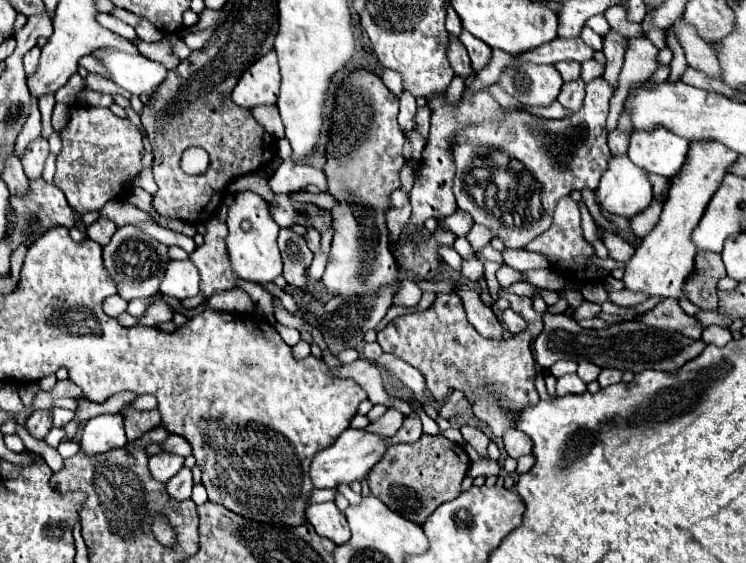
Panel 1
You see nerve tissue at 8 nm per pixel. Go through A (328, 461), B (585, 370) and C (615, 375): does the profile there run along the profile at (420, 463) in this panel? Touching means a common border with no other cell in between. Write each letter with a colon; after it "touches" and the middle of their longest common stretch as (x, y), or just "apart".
A: touches (377, 462)
B: apart
C: apart

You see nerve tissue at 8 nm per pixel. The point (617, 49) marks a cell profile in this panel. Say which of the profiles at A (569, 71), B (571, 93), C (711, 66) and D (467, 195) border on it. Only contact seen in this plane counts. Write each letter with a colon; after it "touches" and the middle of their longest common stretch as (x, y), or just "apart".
A: apart
B: apart
C: apart
D: touches (608, 82)

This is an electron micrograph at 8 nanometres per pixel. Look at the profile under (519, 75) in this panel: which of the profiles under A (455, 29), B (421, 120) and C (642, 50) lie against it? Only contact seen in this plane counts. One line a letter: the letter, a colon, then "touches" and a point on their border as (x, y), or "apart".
A: apart
B: apart
C: apart

